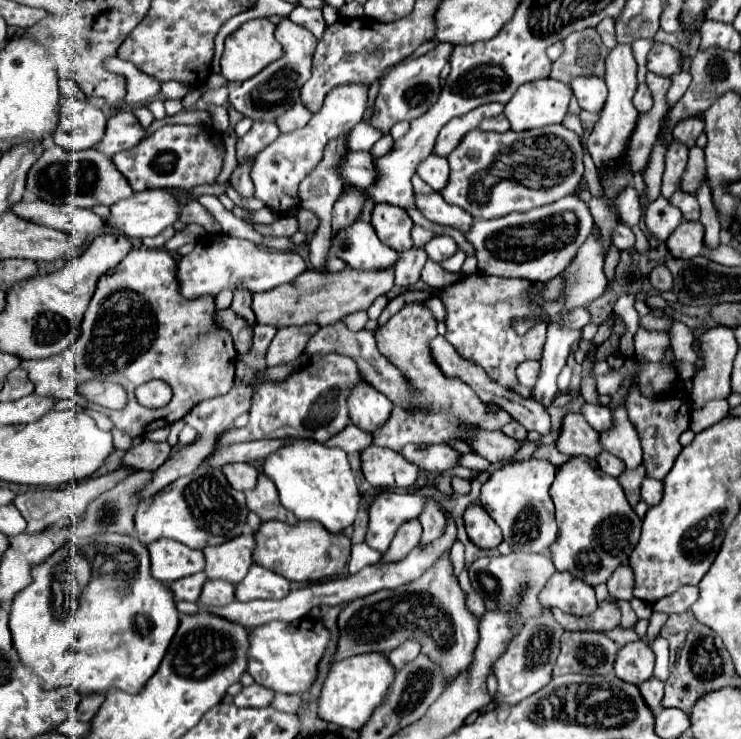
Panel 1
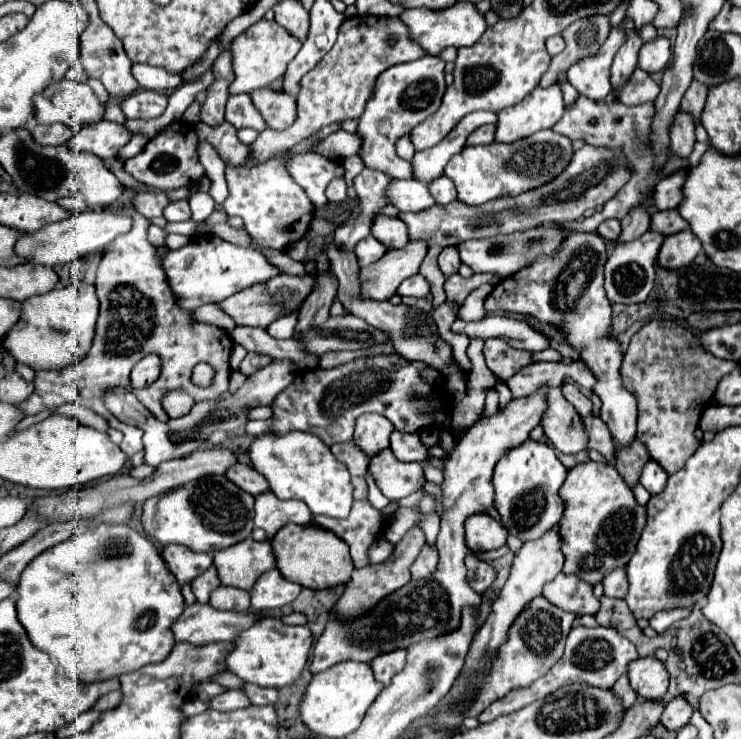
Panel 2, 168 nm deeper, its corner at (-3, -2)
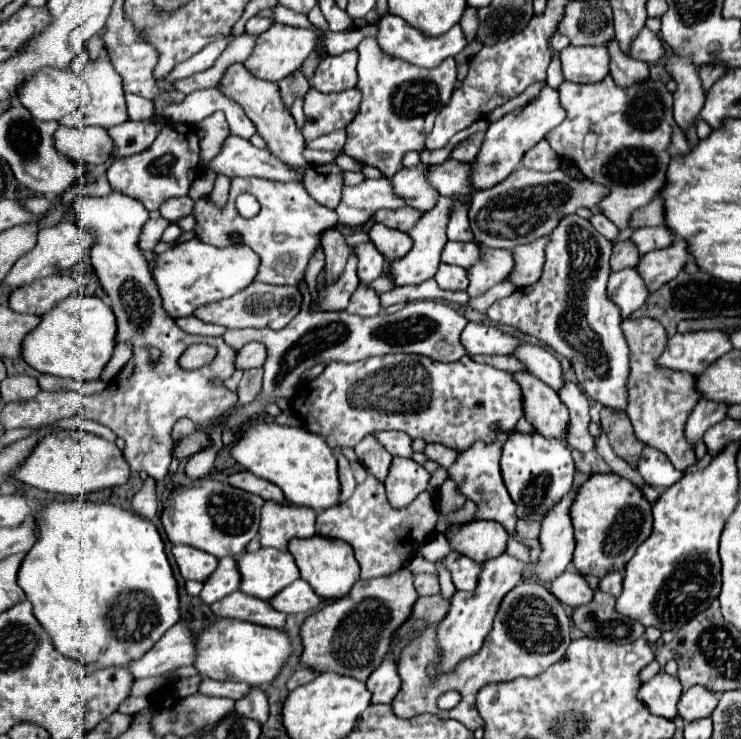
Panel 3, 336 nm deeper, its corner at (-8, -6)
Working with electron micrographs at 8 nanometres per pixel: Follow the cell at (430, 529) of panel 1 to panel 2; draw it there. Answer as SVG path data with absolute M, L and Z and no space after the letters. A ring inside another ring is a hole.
M423 546L421 554L417 556L417 560L411 566L411 576L413 580L421 580L421 578L429 578L435 570L437 570L437 550Z

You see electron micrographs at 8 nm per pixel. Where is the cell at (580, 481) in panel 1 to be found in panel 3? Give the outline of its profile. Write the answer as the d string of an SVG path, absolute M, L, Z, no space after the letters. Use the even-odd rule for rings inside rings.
M614 472L592 474L580 484L570 506L570 516L576 538L572 564L584 576L604 578L604 574L620 572L652 532L650 504L644 500L638 486Z

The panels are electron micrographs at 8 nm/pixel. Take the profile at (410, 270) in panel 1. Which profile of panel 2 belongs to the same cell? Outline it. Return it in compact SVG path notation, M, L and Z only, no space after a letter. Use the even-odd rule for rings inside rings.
M415 274L415 276L407 278L399 286L397 292L399 292L399 296L429 296L431 286L429 286L429 282L421 274Z

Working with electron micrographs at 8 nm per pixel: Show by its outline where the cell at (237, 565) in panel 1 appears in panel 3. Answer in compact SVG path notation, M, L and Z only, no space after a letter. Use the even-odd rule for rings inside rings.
M260 548L258 552L244 552L236 558L242 576L240 590L248 596L270 600L284 586L300 578L298 566L288 550Z

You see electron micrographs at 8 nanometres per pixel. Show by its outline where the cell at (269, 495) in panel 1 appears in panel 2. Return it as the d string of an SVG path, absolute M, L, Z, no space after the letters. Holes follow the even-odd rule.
M271 492L255 496L255 526L267 532L267 540L271 540L285 524L293 522L307 526L311 518L313 514L299 500L279 500Z

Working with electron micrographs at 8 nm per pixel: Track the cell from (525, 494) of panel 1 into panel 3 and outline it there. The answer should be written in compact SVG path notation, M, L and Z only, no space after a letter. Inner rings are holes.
M512 432L502 448L502 480L516 504L516 518L526 522L542 522L544 514L564 498L574 486L574 462L568 446L560 438L544 438L542 434Z

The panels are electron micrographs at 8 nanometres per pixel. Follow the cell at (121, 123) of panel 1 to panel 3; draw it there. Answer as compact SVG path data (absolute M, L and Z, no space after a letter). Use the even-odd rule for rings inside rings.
M60 126L56 130L56 148L86 168L104 164L114 152L114 140L104 128L74 130Z

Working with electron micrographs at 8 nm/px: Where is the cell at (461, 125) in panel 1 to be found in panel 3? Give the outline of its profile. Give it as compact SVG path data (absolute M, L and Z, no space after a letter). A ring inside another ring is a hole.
M420 162L418 166L402 168L392 178L396 194L400 194L408 206L418 208L418 210L430 210L432 206L436 206L436 198L440 198L440 194L428 182L430 168L432 168L432 164Z

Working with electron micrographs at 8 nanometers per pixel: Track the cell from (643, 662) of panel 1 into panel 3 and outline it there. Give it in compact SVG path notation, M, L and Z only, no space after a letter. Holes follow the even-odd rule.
M658 672L652 680L644 682L638 690L638 698L648 706L648 710L656 716L674 720L678 716L676 704L682 694L682 684L676 676Z

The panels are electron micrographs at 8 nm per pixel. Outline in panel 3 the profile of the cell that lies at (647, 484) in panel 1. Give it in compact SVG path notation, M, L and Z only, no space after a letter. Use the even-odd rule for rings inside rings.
M646 446L642 452L642 458L638 462L638 472L646 484L650 484L652 488L658 488L658 490L670 488L676 480L682 478L682 472L678 472L668 462L668 456L650 446Z

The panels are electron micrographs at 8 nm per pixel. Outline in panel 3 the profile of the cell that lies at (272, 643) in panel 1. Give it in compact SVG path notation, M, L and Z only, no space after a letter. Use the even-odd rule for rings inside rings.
M218 620L198 638L198 658L194 662L202 676L212 680L234 680L250 686L262 686L278 678L288 664L294 648L290 636L280 628L268 628L244 620Z

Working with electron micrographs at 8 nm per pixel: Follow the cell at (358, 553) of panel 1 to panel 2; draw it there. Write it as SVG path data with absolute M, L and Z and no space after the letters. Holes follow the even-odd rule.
M383 538L379 542L375 542L375 546L371 546L371 564L385 562L393 554L393 548L395 548L395 544L391 544Z

